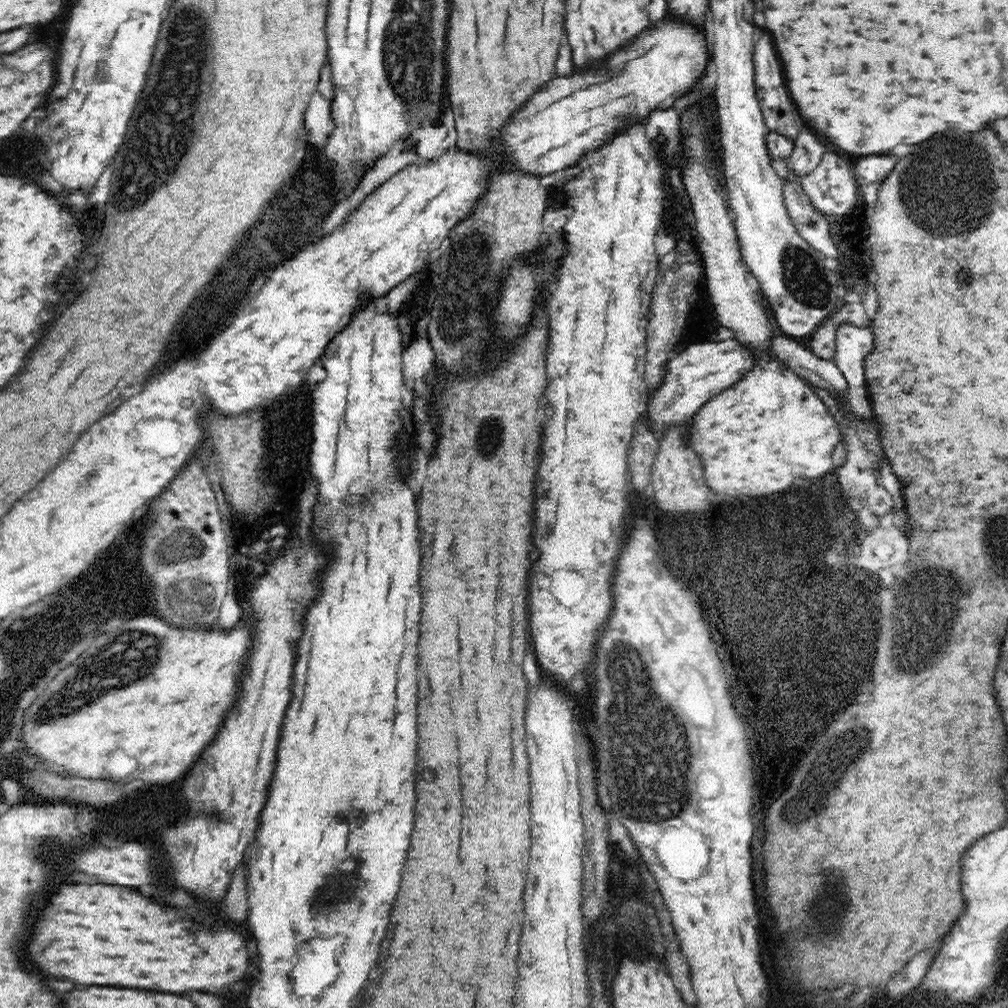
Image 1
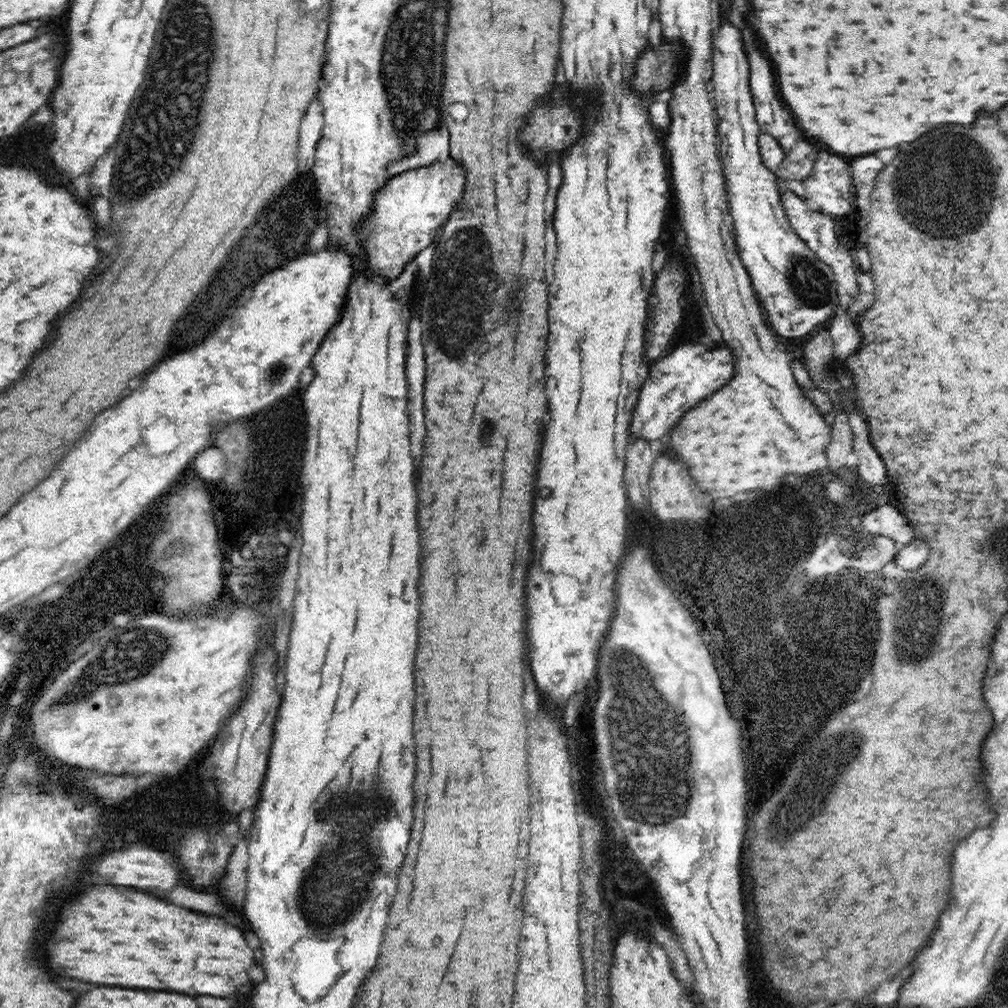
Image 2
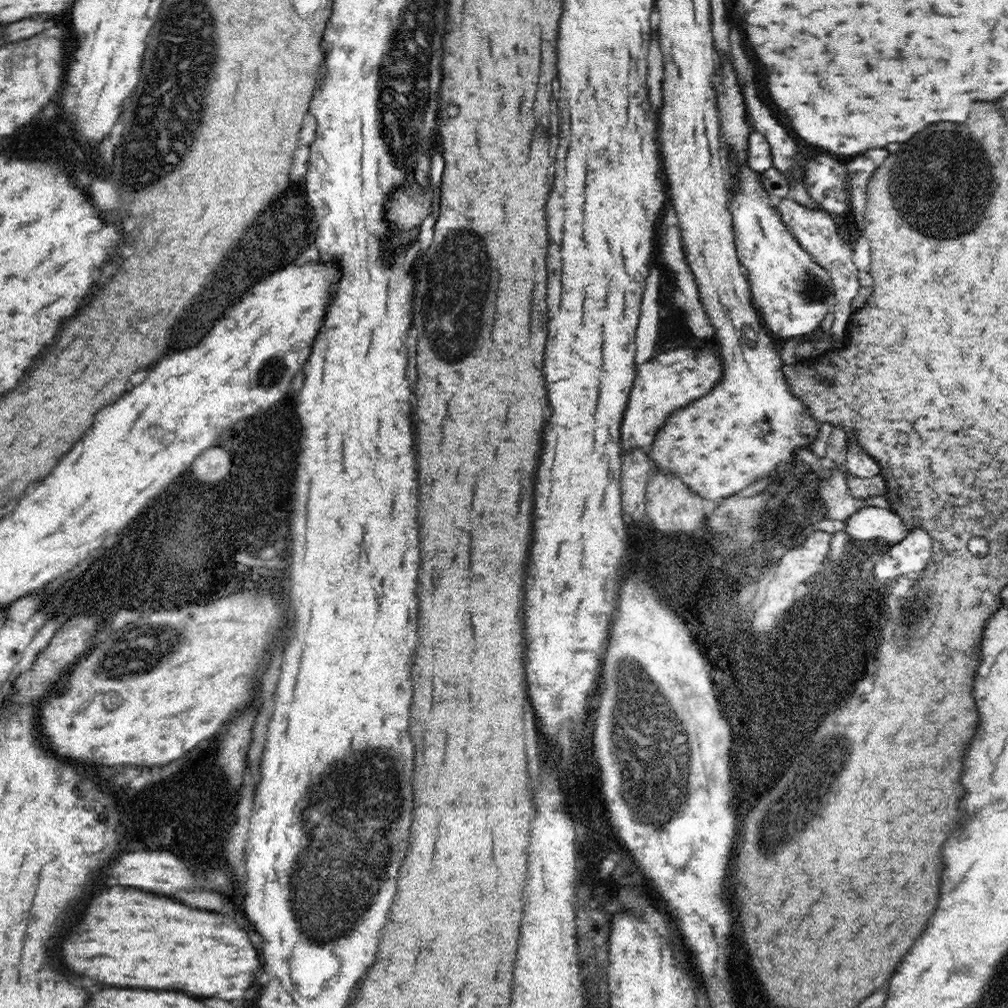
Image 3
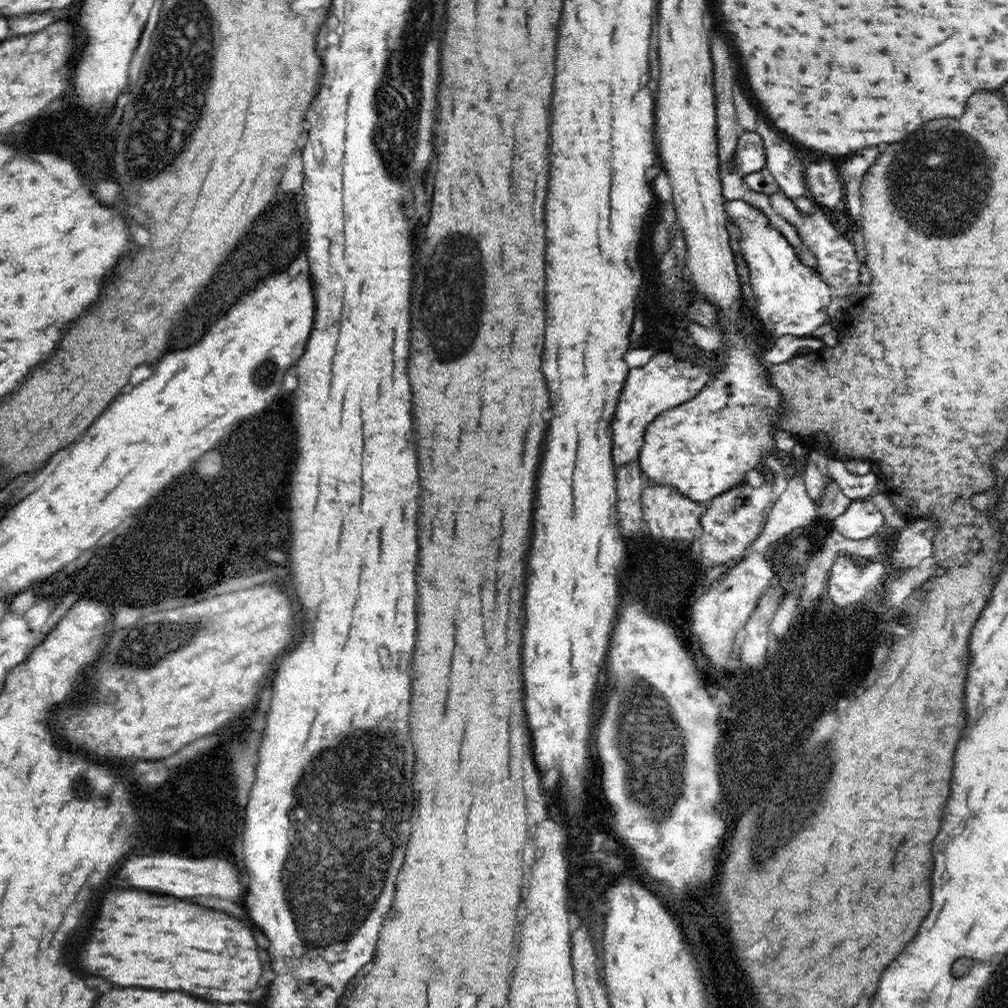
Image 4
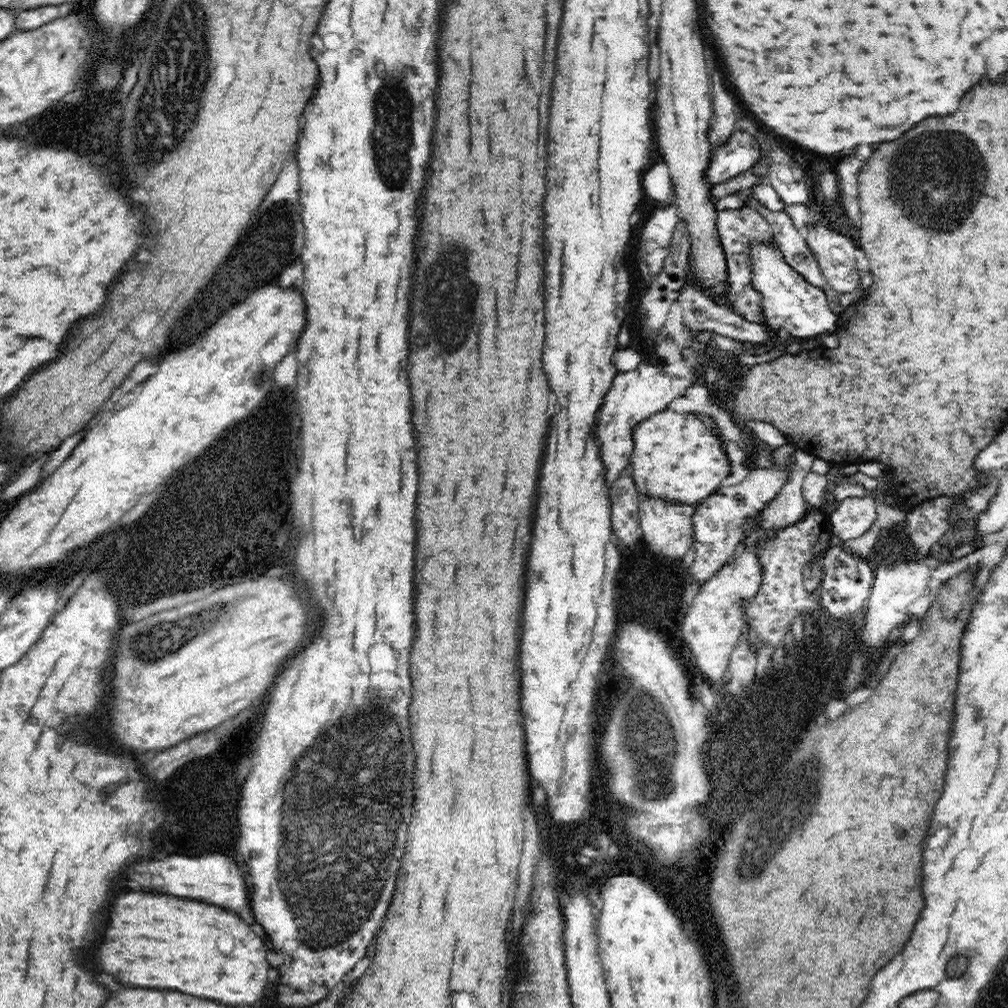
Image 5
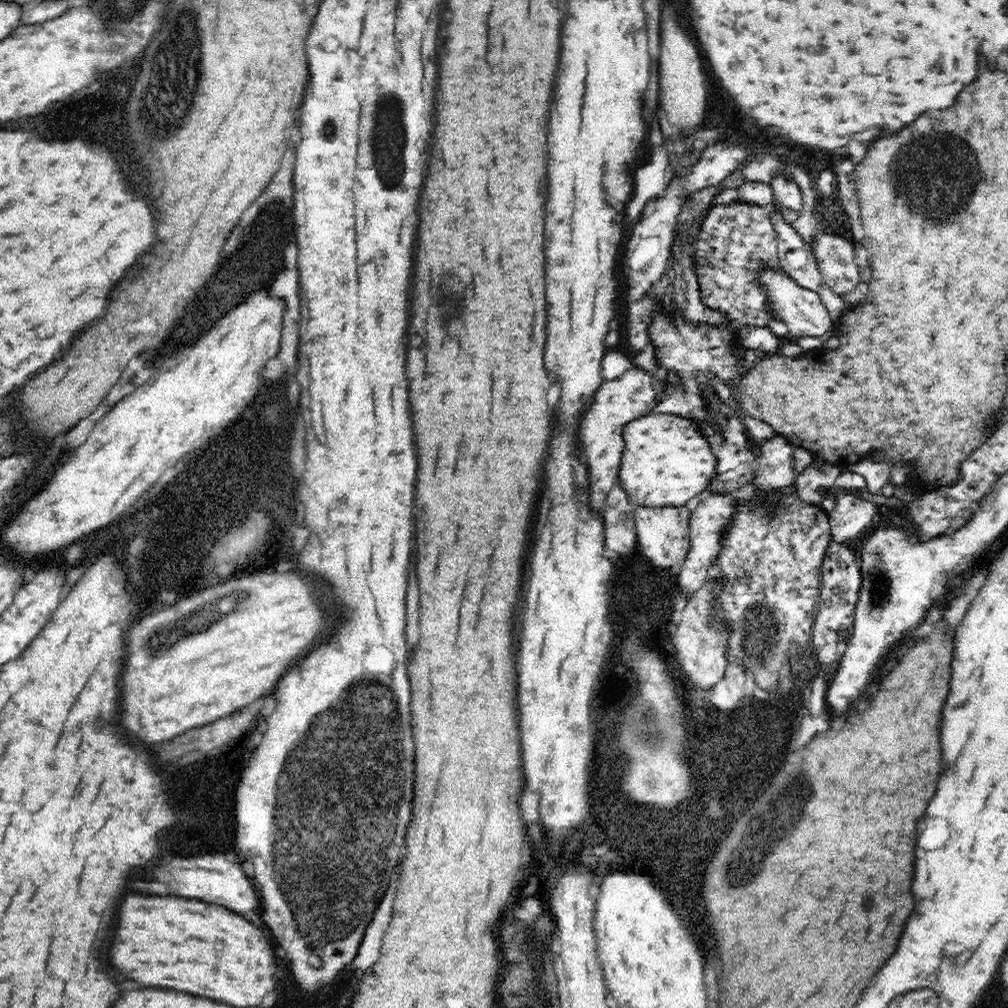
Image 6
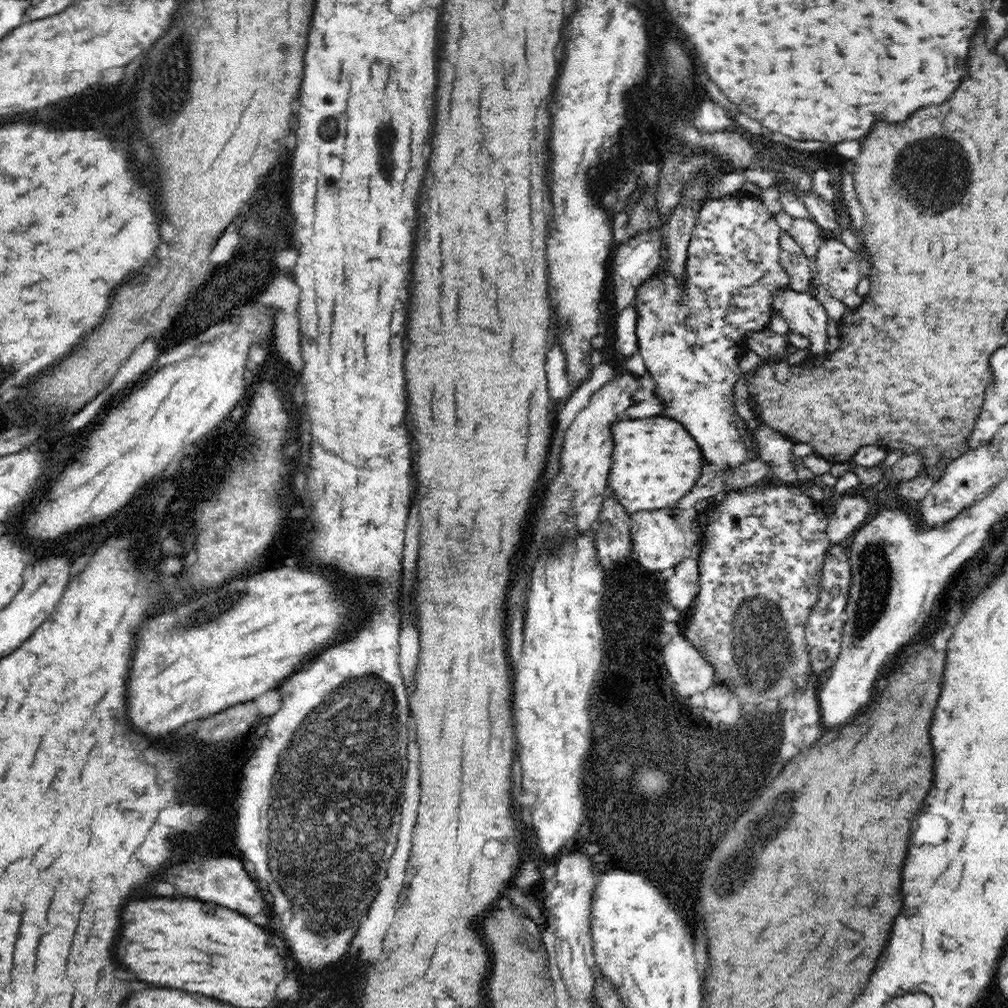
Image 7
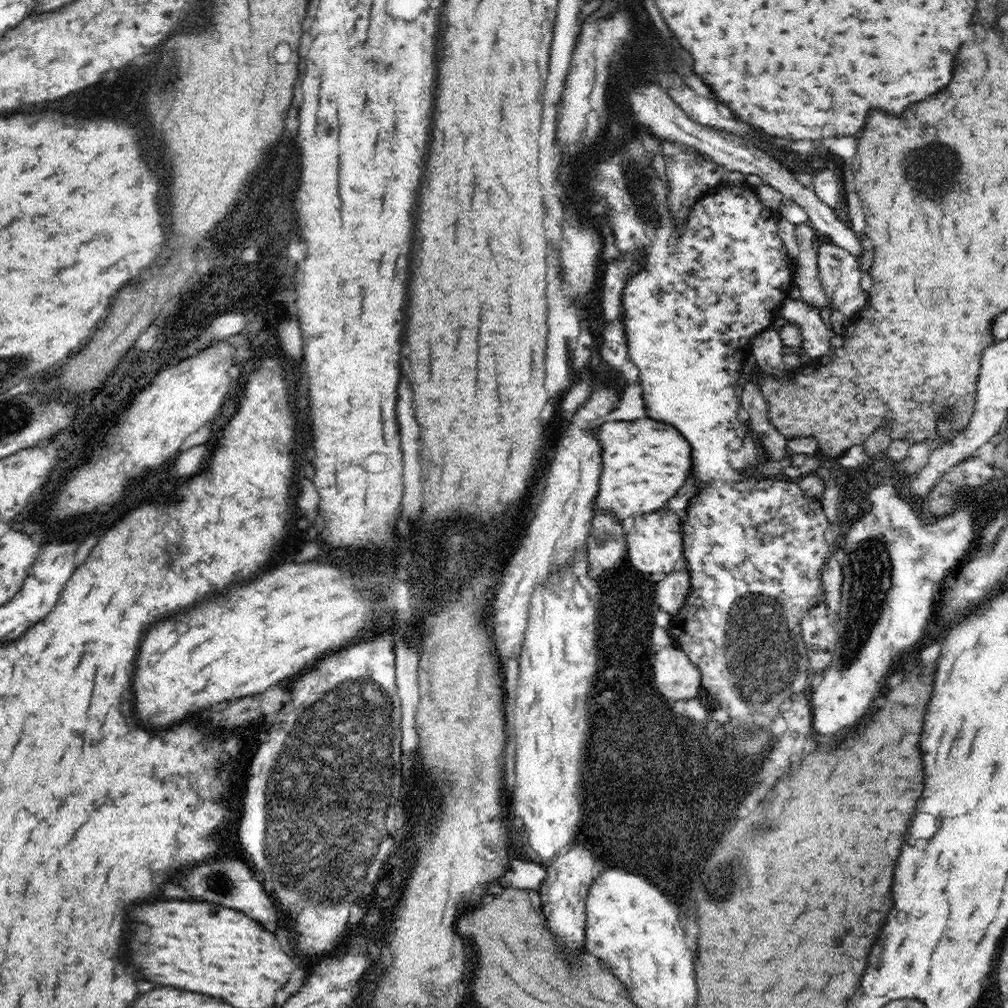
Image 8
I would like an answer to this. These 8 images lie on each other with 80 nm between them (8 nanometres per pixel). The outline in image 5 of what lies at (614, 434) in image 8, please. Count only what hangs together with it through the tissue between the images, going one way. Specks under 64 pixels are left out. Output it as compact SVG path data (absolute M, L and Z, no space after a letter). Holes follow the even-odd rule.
M666 409L634 427L635 451L630 458L631 477L639 494L666 497L693 505L711 495L730 474L726 441L715 420L704 422L694 412Z

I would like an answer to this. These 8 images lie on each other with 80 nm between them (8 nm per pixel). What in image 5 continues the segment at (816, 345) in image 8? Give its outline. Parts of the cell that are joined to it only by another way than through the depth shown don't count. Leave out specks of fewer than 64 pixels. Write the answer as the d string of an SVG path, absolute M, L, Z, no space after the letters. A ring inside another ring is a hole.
M775 240L752 244L752 248L748 248L748 250L750 262L752 263L752 286L760 293L760 306L762 313L764 313L764 324L770 332L776 332L781 328L786 328L790 335L801 338L804 342L823 332L830 333L836 331L839 315L833 313L828 306L827 293L822 288L818 288L815 284L812 284L811 281L808 281L807 277L803 276L803 273L796 272L783 259L783 252L780 252L779 244Z

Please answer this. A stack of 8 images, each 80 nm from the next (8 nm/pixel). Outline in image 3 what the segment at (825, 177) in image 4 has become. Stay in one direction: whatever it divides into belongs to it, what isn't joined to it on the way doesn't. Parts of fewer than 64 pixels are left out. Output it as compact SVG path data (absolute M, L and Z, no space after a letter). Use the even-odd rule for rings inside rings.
M830 156L808 160L801 181L819 209L842 214L849 208L848 172L838 160Z

